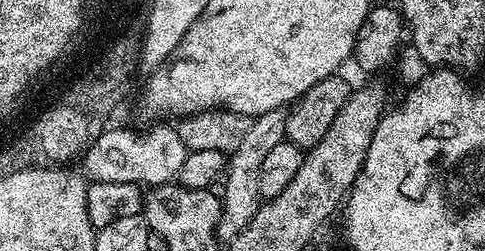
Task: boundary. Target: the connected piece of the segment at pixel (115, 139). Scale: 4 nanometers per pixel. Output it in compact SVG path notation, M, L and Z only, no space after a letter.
M171 125L154 126L142 134L110 126L90 144L80 163L91 181L128 182L153 188L175 181L189 153L177 129Z

